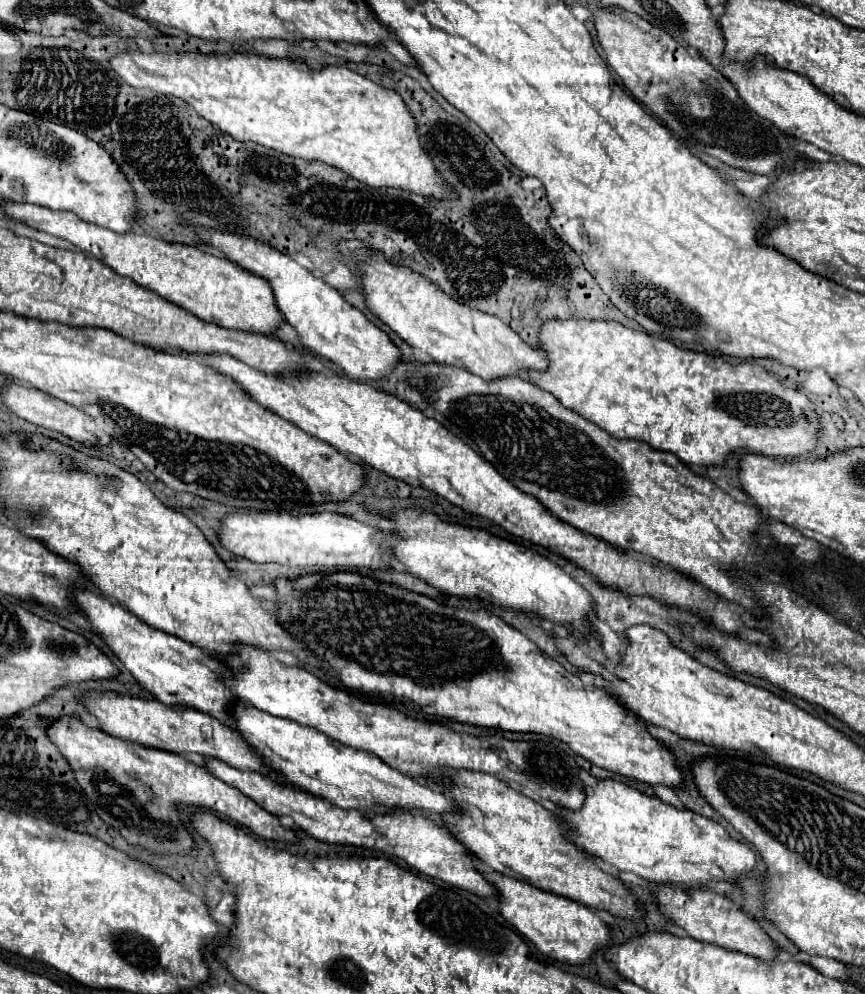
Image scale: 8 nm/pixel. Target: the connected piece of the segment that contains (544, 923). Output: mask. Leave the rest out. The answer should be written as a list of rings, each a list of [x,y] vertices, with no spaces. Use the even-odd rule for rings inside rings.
[[[480,871],[480,873],[498,891],[496,899],[500,905],[500,915],[510,925],[514,925],[540,953],[546,953],[548,957],[558,961],[582,965],[590,961],[592,951],[604,949],[610,943],[608,925],[598,915],[594,915],[586,905],[570,901],[568,897],[554,895],[550,891],[542,891],[538,887],[500,875],[496,871]]]

